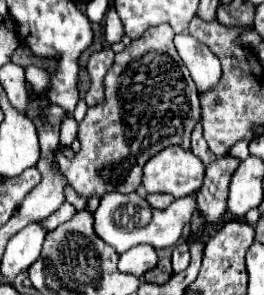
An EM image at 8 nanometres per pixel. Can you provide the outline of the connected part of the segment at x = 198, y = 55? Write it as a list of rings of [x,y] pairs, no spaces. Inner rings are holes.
[[[190,34],[176,36],[174,44],[200,92],[206,92],[220,80],[220,60],[210,48],[206,48],[206,44],[198,42]]]

